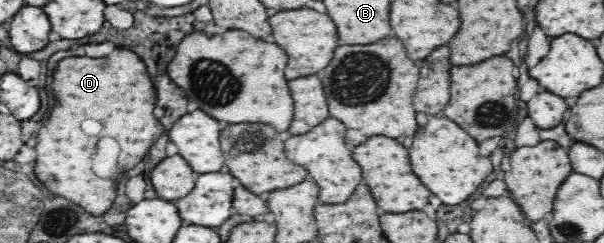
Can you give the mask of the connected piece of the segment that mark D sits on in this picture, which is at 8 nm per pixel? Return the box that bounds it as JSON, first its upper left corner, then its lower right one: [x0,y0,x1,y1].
[32,48,163,216]

